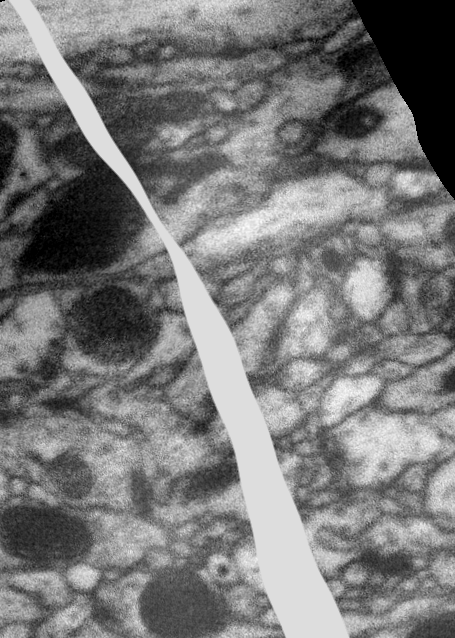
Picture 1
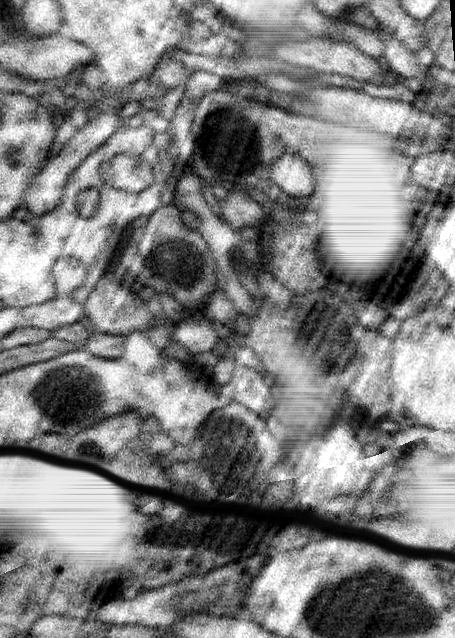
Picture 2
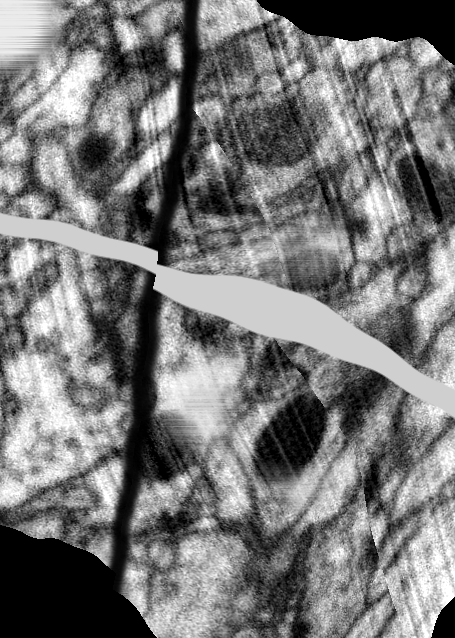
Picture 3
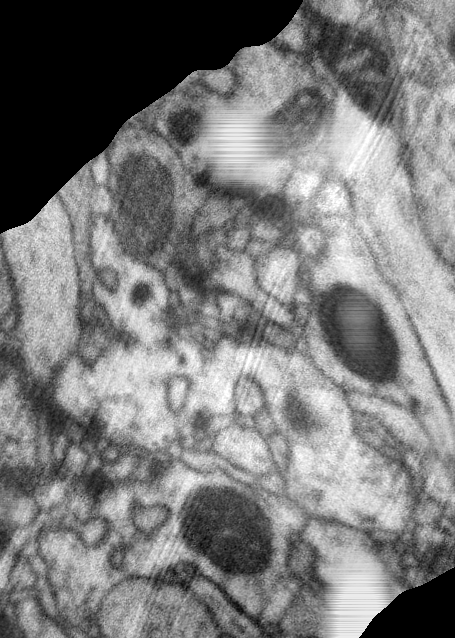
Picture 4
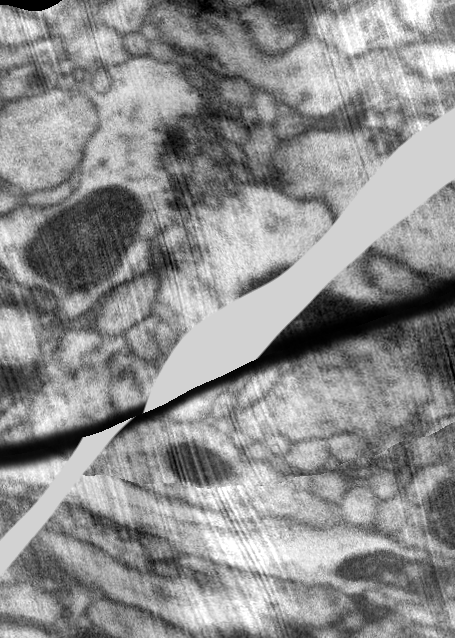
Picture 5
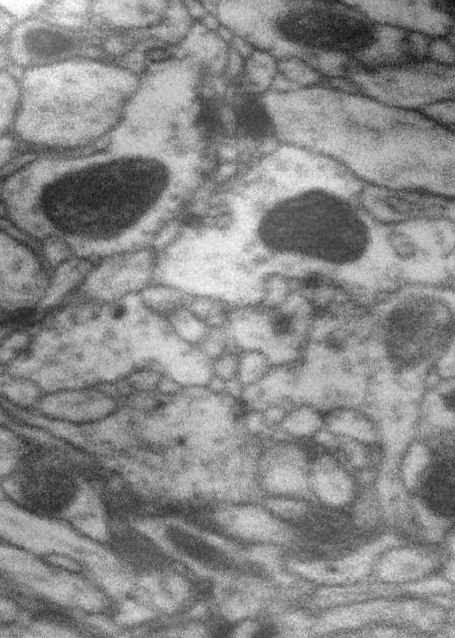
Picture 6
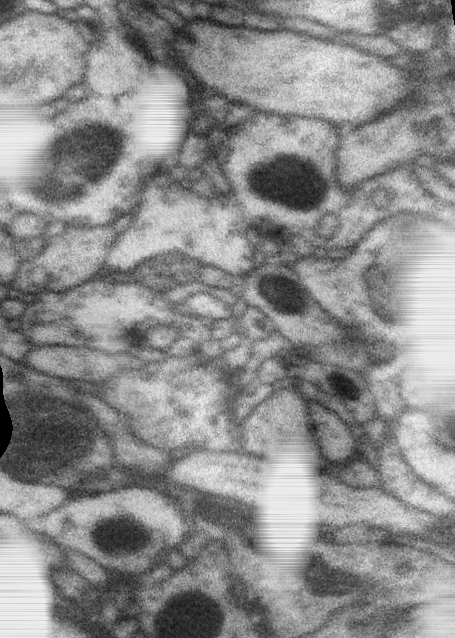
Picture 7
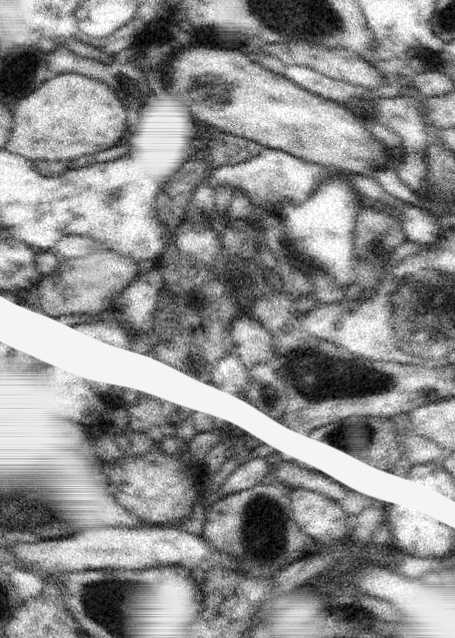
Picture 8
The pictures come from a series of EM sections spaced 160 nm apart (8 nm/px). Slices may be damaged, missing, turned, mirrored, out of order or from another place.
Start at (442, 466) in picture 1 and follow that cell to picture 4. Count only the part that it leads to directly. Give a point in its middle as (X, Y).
(155, 624)

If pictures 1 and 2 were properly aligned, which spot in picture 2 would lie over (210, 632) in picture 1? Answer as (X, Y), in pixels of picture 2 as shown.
(208, 115)

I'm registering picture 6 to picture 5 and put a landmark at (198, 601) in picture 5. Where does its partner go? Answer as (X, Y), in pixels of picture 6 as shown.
(175, 580)

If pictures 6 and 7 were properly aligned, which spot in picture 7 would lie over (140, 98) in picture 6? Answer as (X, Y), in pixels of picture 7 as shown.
(91, 46)

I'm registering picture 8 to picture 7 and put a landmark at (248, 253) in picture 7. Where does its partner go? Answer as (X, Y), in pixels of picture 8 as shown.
(265, 297)

